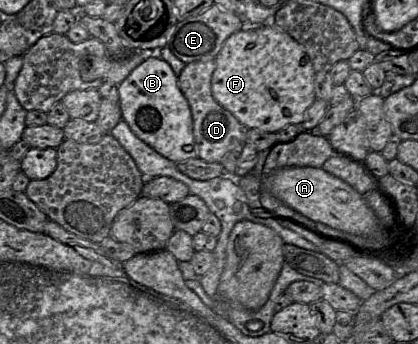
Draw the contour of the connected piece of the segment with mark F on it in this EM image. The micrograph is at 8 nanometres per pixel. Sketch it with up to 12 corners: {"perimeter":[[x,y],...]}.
{"perimeter":[[271,23],[230,35],[213,98],[248,129],[301,125],[315,70]]}

